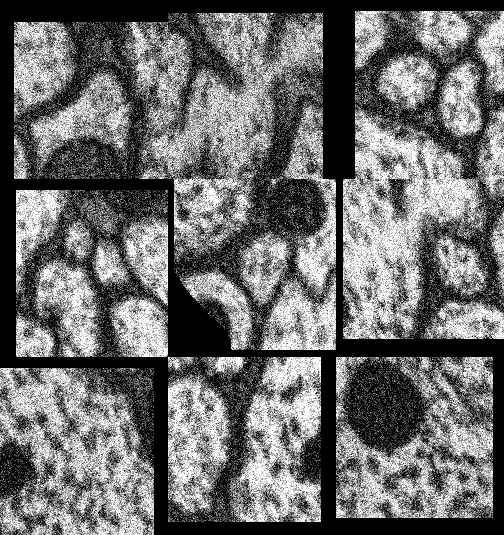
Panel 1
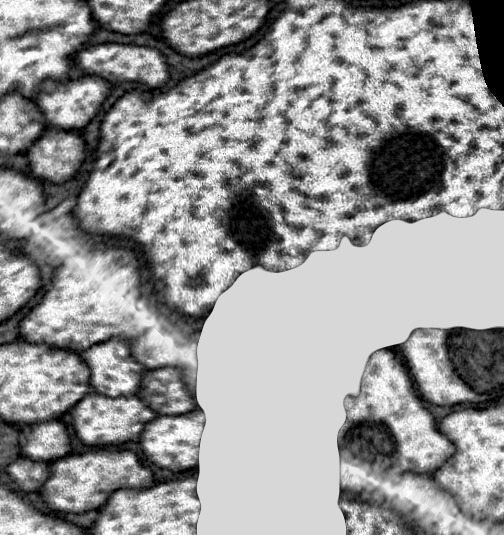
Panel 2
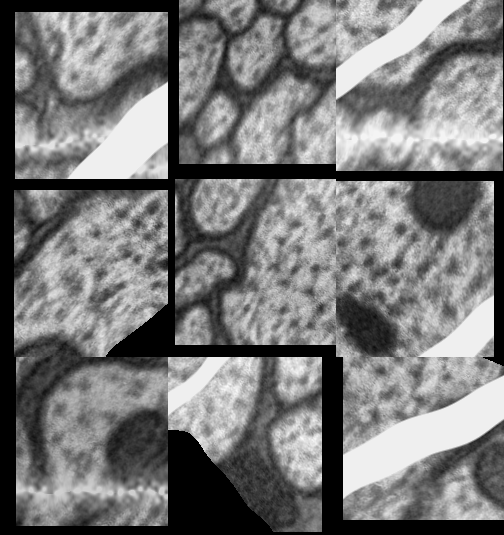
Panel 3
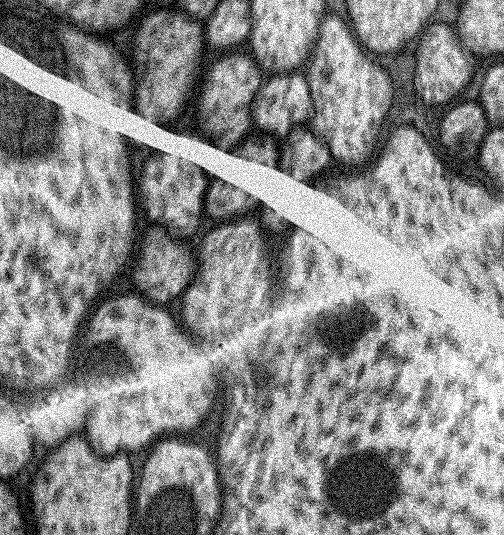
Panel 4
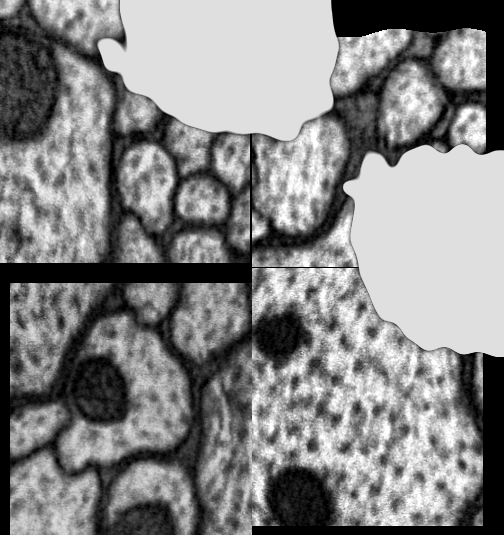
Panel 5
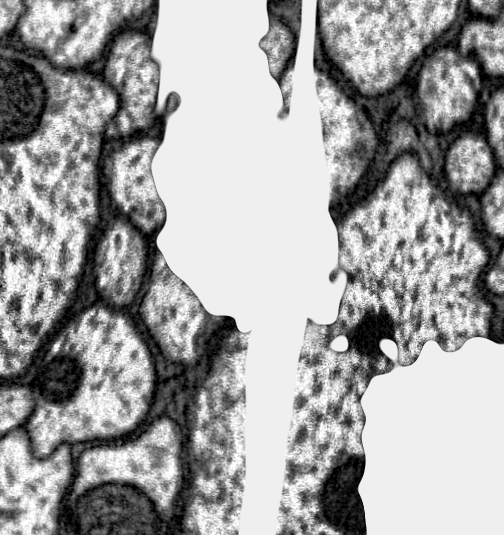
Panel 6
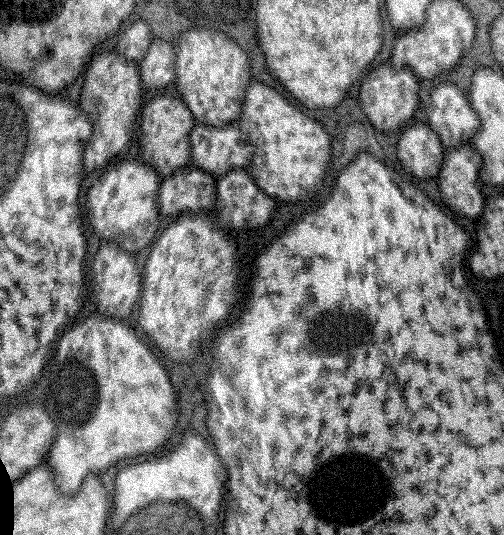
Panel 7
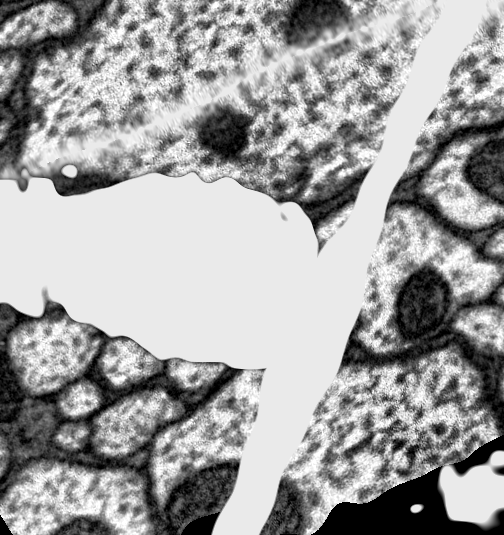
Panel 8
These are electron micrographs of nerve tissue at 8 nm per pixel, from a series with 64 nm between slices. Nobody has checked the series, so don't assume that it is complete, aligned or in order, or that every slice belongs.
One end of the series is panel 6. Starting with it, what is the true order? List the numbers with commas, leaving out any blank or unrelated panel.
6, 1, 7, 3, 2, 8, 5, 4

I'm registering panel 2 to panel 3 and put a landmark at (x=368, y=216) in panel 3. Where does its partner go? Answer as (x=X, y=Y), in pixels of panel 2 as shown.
(x=326, y=137)

